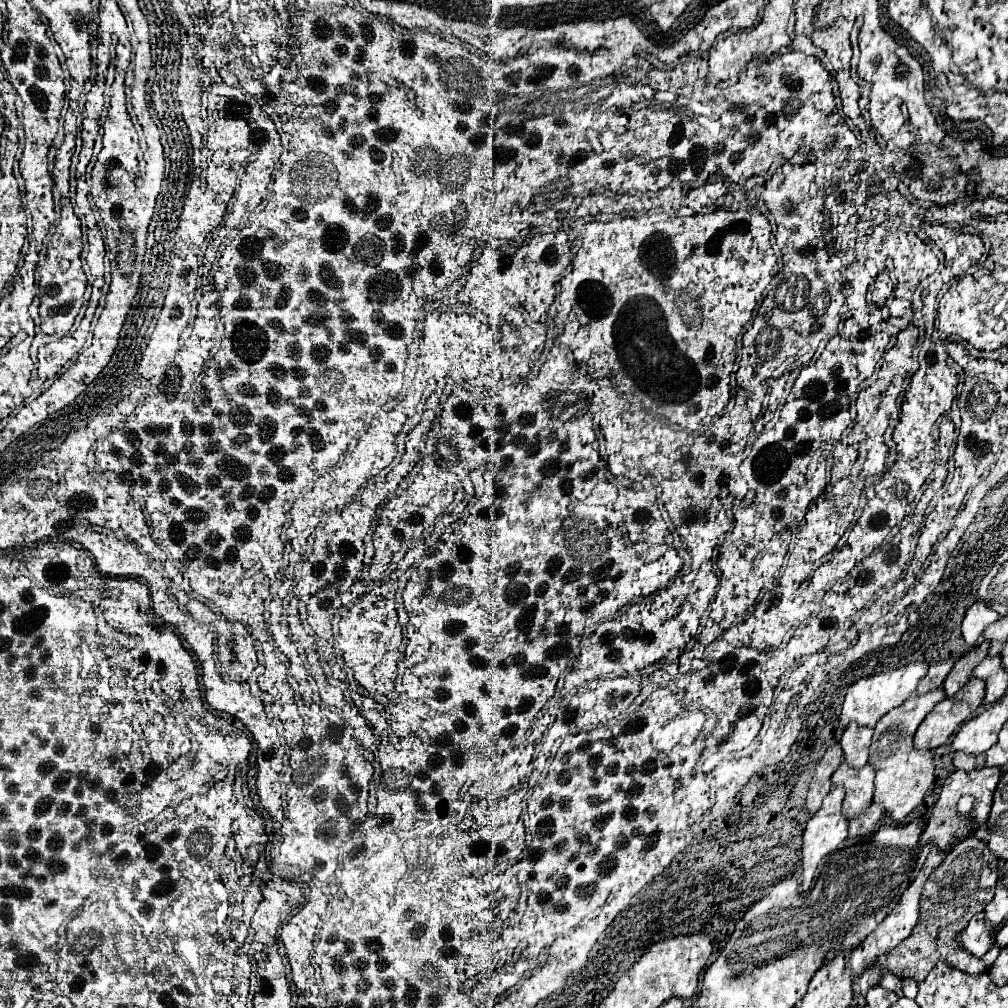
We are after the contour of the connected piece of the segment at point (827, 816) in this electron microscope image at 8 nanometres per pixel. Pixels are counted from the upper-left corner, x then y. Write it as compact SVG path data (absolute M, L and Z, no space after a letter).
M833 788L819 808L807 822L803 832L803 848L801 848L801 862L803 862L803 892L813 888L813 876L821 860L835 852L839 844L847 838L847 820L841 814L843 802L843 788Z

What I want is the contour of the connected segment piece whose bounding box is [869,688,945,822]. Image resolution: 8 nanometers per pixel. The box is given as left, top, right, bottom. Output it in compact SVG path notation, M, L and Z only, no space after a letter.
M937 688L927 694L911 694L901 706L893 708L877 722L873 732L873 742L869 748L869 764L877 770L875 776L875 792L873 804L881 806L895 822L901 822L907 814L911 814L919 804L923 804L931 784L935 782L935 766L931 750L915 750L913 734L921 720L929 714L929 710L945 698L943 688Z

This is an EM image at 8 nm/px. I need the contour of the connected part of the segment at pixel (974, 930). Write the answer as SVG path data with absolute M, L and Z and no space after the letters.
M977 914L973 916L973 920L969 920L965 930L955 936L955 946L981 958L991 948L991 932L993 928L985 924L983 914Z

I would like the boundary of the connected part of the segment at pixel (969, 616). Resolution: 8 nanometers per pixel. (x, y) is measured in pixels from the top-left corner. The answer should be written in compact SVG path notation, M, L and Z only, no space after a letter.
M977 600L977 602L965 612L965 618L963 618L963 624L961 624L961 634L963 634L965 642L971 644L971 646L975 646L975 644L981 640L981 634L983 634L985 626L993 624L997 618L999 618L997 612L993 612L993 610L987 608L981 600Z

